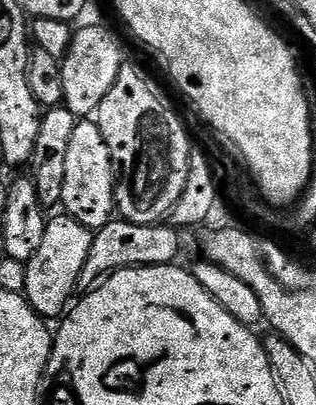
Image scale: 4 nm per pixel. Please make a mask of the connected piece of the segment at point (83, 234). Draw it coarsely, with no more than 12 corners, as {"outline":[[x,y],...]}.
{"outline":[[52,217],[22,293],[44,320],[79,290],[92,231]]}

